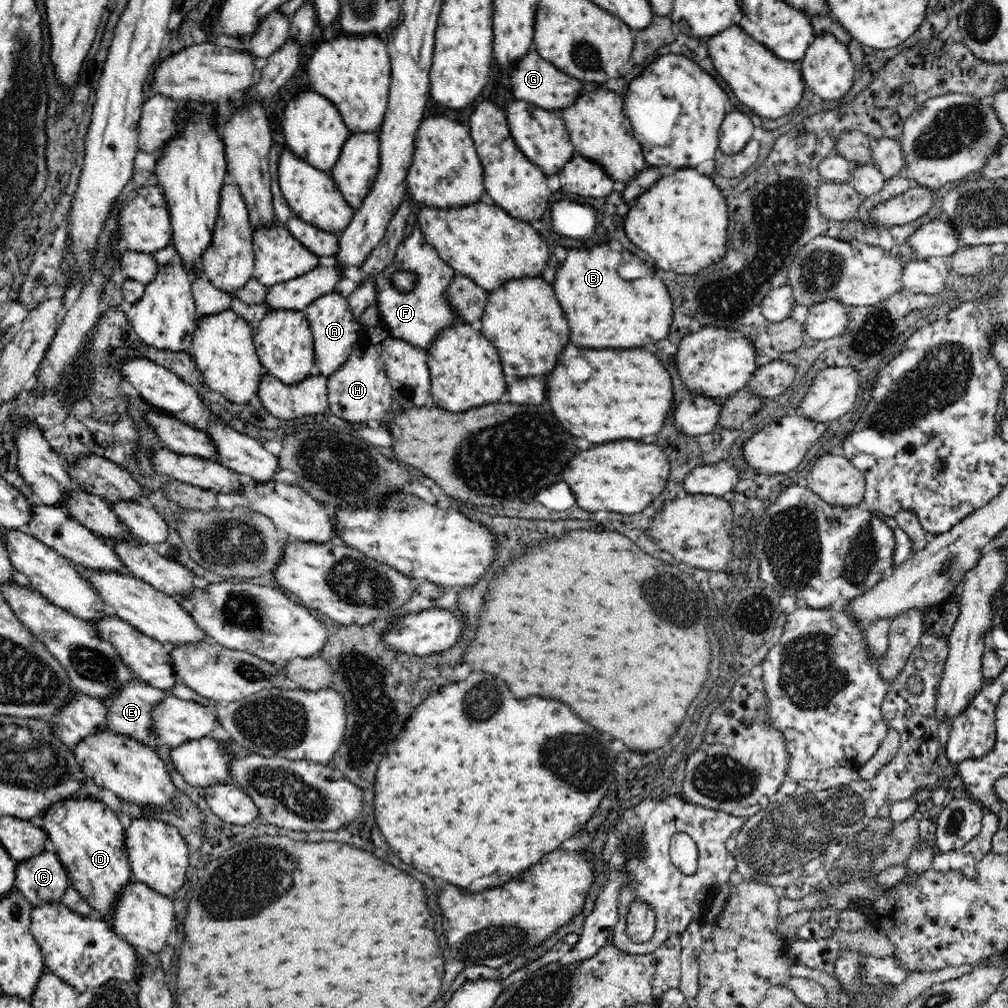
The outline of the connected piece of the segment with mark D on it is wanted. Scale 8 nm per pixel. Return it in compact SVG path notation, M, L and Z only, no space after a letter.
M81 793L79 797L56 801L42 816L43 828L48 840L51 840L56 848L59 861L66 869L70 884L87 900L93 908L93 914L103 920L110 921L112 908L116 906L122 888L130 880L130 863L124 842L124 827L120 823L116 812L102 801L92 799Z

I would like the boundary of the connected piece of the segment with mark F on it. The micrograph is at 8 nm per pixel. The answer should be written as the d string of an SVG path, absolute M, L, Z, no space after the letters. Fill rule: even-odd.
M416 226L416 230L399 244L394 261L375 278L376 306L390 337L426 351L442 330L464 323L456 318L457 315L445 296L448 283L452 283L455 274L456 272L440 258L437 251L424 238L424 233ZM396 272L416 274L417 282L410 292L400 292L392 284L392 275Z

